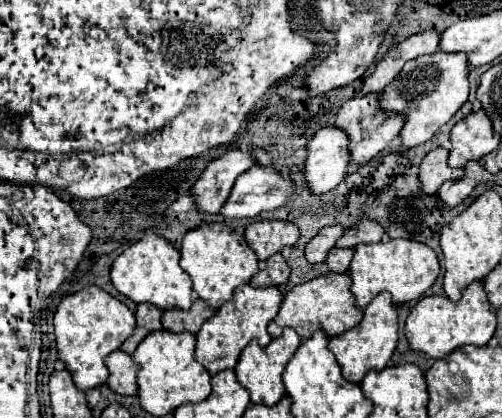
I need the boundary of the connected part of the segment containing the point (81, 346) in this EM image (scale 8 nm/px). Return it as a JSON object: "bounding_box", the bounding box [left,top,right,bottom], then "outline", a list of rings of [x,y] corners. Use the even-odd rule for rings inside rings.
{"bounding_box":[53,285,135,391],"outline":[[[91,285],[75,295],[67,295],[57,305],[57,311],[53,315],[53,327],[59,359],[71,373],[77,389],[87,391],[107,381],[109,371],[103,361],[109,353],[117,351],[127,337],[131,337],[135,329],[135,315],[119,299]]]}

